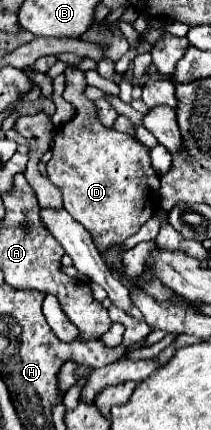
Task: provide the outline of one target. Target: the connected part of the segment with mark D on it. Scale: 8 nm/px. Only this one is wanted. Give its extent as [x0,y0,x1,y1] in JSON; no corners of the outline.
[46,67,160,249]

